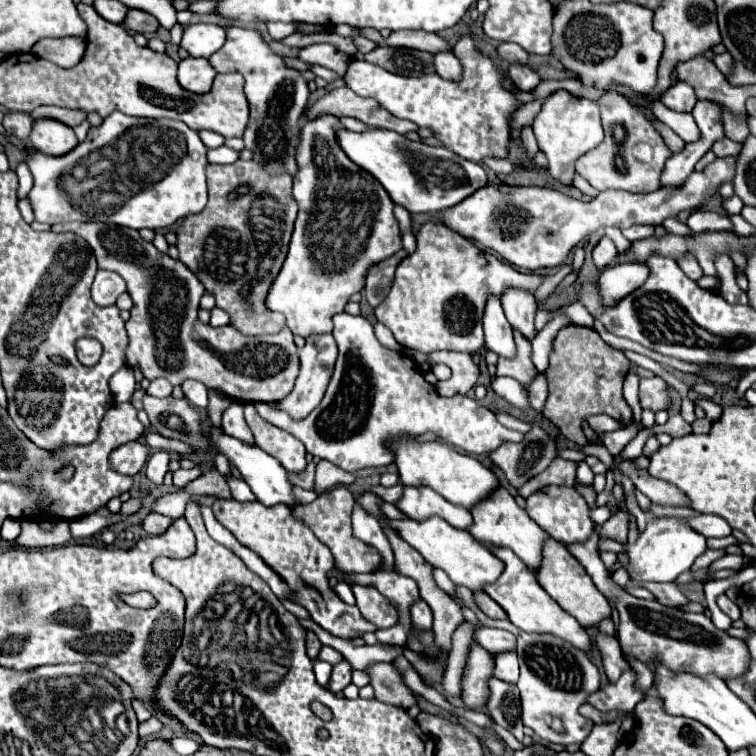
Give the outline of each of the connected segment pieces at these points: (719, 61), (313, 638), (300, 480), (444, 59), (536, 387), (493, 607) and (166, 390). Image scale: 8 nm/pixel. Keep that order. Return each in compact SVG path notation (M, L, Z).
M725 52L725 54L719 54L719 56L715 56L715 66L725 74L725 76L729 76L731 74L731 68L733 68L733 58L729 56L729 52Z
M306 630L306 650L307 654L311 656L311 660L319 654L319 650L323 648L323 644L319 642L319 638L317 638L317 634L312 631Z
M307 464L307 468L303 472L299 472L299 476L295 476L295 472L289 472L289 480L297 486L303 486L307 490L313 488L313 472L315 472L315 464Z
M439 52L435 54L435 70L447 80L457 80L457 76L461 76L459 58L453 52Z
M539 374L531 384L525 386L527 392L529 392L529 402L531 406L541 412L543 410L543 404L545 404L545 398L547 398L547 382L545 382L545 376Z
M475 592L475 602L477 602L477 606L479 606L489 618L507 620L507 614L503 612L503 608L501 608L491 596L487 596L485 592Z
M159 378L159 380L155 380L155 382L151 382L151 384L149 384L147 394L157 396L157 398L165 398L165 396L169 396L169 394L171 394L171 390L173 390L173 384L171 384L171 382L167 382L167 380L163 380L163 378Z

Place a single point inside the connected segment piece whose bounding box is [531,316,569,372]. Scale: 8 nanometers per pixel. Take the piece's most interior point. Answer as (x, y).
(542, 344)

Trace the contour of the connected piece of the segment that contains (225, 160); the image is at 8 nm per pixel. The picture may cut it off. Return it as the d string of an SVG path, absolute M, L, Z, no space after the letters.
M219 146L207 152L207 160L211 164L233 164L239 158L239 152L227 148L227 146Z

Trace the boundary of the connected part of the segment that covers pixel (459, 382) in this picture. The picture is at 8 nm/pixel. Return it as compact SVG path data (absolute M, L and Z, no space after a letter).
M453 372L453 376L445 382L437 382L437 392L441 396L455 396L455 394L467 394L471 388L475 388L477 384L477 376L457 376Z

